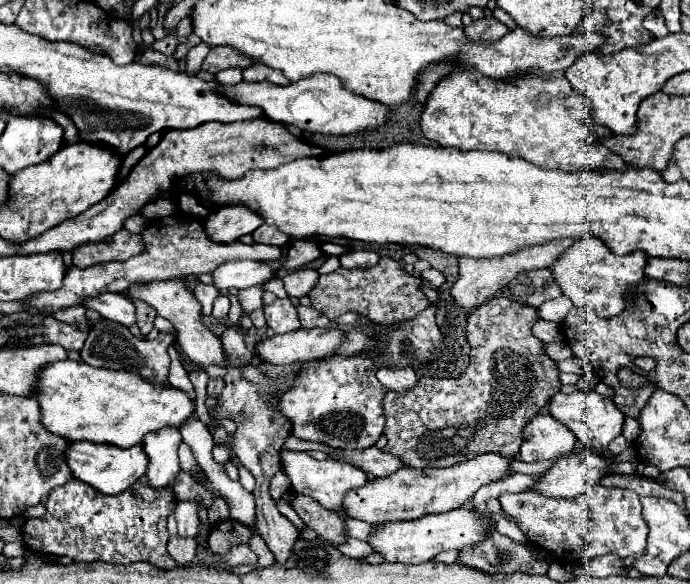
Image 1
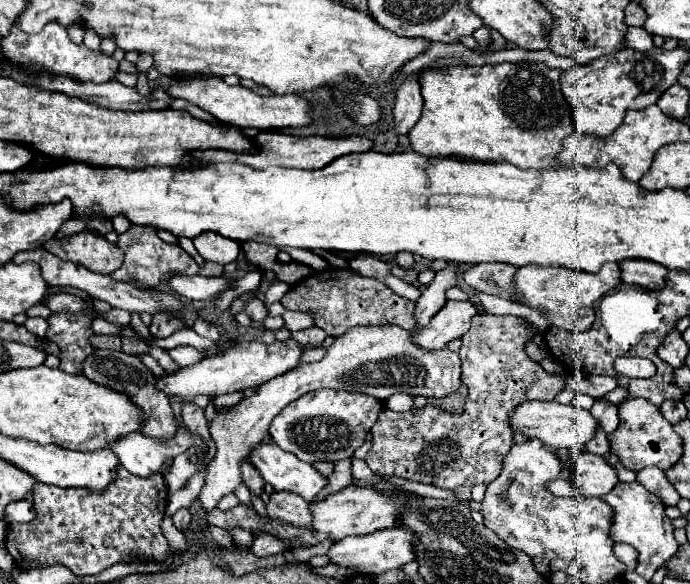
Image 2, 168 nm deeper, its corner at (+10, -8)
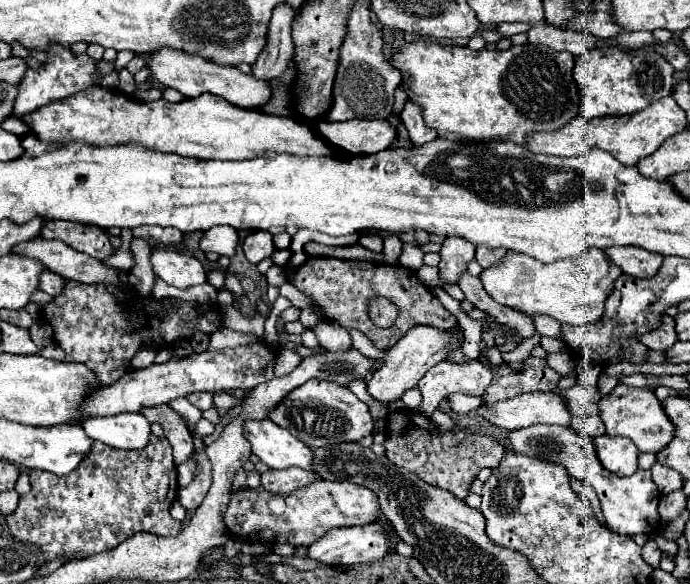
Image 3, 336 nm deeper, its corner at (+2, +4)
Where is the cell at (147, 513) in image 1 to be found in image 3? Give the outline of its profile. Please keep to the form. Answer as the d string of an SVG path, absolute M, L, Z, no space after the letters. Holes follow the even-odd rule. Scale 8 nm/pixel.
M150 436L148 446L142 450L116 450L96 442L88 458L84 458L84 464L80 464L68 476L32 470L30 484L32 490L26 496L20 496L18 508L6 516L6 524L16 540L32 544L46 562L56 558L70 562L100 554L104 550L108 552L134 532L150 532L156 536L176 536L180 532L180 522L170 516L170 506L178 494L178 474L172 460L172 446L166 438Z

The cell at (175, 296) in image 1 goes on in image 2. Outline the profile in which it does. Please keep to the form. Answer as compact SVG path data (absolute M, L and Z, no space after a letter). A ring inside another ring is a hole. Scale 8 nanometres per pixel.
M42 248L28 250L28 252L18 252L12 260L16 264L24 264L24 262L38 264L40 270L42 270L42 278L46 280L48 286L72 286L72 288L78 288L78 290L90 294L92 298L108 302L114 308L122 308L122 310L128 310L128 312L138 312L138 314L142 314L142 312L154 314L158 310L164 310L168 314L176 314L178 310L182 310L182 302L174 294L164 294L164 292L156 292L156 290L138 290L136 286L132 286L128 282L114 280L112 276L106 276L106 274L94 274L88 268L84 268L80 264L74 264L74 262L64 262L64 260L52 256L50 252L42 250Z

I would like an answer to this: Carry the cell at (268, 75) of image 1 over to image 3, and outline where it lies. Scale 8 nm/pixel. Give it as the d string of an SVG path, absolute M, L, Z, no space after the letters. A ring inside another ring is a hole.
M278 4L268 32L268 46L252 66L252 76L258 80L272 80L284 74L288 62L292 60L292 8L288 4Z

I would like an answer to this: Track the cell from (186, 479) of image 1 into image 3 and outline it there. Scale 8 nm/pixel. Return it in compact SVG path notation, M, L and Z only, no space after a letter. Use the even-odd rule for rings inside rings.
M314 480L310 486L296 490L288 496L268 494L262 486L234 492L224 514L226 528L232 536L258 542L288 542L292 546L308 546L320 540L324 532L340 526L364 526L382 516L376 494L370 488L352 482L326 482Z

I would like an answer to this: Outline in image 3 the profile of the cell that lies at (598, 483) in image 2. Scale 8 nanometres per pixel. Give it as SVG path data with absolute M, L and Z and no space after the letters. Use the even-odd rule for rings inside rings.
M600 436L594 440L602 466L618 476L632 476L638 470L638 448L632 440L620 436Z

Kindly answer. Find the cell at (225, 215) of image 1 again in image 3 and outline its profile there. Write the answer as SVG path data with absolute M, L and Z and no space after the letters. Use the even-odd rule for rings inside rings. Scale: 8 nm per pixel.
M224 226L210 228L208 232L204 232L200 240L200 248L204 252L216 252L228 258L236 254L236 246L238 246L238 232L234 228L224 228Z

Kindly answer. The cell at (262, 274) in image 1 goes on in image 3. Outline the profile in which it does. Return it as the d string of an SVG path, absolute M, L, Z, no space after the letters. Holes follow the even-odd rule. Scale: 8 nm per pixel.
M156 248L152 250L150 260L152 260L154 274L170 286L188 288L194 284L204 284L208 280L204 266L190 254L184 254L178 250Z

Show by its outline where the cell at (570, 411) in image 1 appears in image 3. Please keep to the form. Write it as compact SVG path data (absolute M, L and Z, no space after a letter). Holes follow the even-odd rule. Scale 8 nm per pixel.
M526 392L490 406L480 406L478 414L500 428L518 430L534 424L570 426L572 412L558 392Z

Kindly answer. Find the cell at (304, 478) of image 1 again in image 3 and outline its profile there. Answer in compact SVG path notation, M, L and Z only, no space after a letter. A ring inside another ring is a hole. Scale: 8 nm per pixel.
M248 420L248 424L244 424L244 434L252 444L252 454L256 454L260 462L268 464L272 470L296 466L314 472L312 450L272 420Z

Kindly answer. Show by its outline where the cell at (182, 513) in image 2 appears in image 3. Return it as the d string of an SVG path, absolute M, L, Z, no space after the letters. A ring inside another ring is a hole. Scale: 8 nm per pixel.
M194 452L194 456L196 456L196 460L200 464L198 474L196 474L196 478L194 478L194 482L190 486L180 488L180 492L178 492L178 500L186 510L196 510L202 504L202 500L204 500L208 488L210 488L210 482L212 482L210 462L204 456L204 452Z

